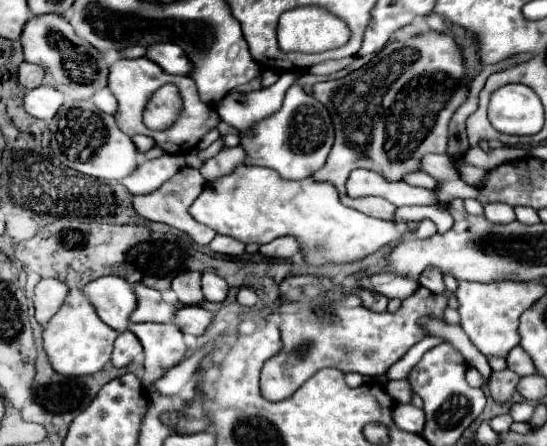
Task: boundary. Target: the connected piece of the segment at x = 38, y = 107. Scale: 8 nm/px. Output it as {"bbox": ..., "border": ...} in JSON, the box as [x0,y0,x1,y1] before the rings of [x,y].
{"bbox":[25,85,65,121],"border":[[[41,85],[25,95],[25,111],[37,119],[51,121],[57,115],[63,101],[65,99],[63,99],[61,91],[57,91],[55,87],[49,87],[49,85]]]}

